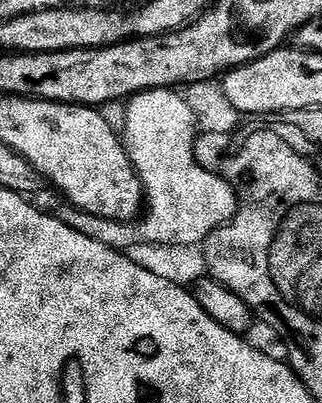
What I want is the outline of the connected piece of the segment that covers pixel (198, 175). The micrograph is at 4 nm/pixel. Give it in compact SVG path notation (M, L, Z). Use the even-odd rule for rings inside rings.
M160 85L134 92L126 100L123 131L121 127L123 146L135 166L138 186L141 191L151 191L151 219L139 227L139 237L145 242L170 245L198 227L226 220L237 207L235 188L200 162L196 148L191 148L191 127L196 121L186 98L171 90L175 89Z

